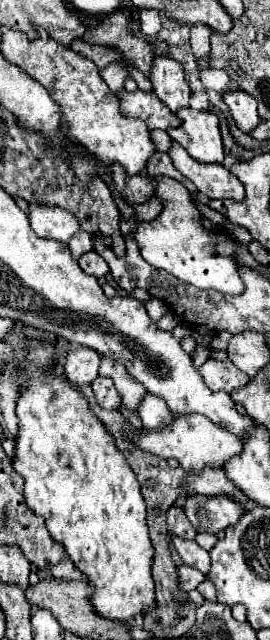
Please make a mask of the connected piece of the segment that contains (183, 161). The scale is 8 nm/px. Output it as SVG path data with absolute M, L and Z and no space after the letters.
M172 143L170 149L170 159L174 167L190 179L200 193L204 193L210 199L234 199L242 201L244 199L244 185L236 175L232 175L224 165L212 163L198 163L192 159L182 145Z

